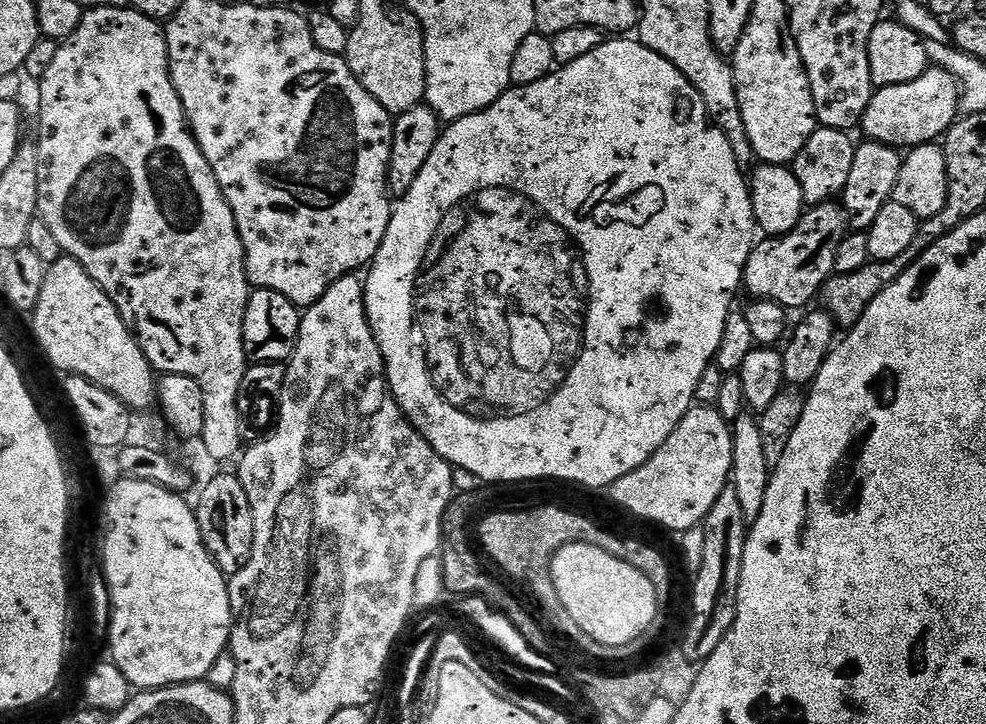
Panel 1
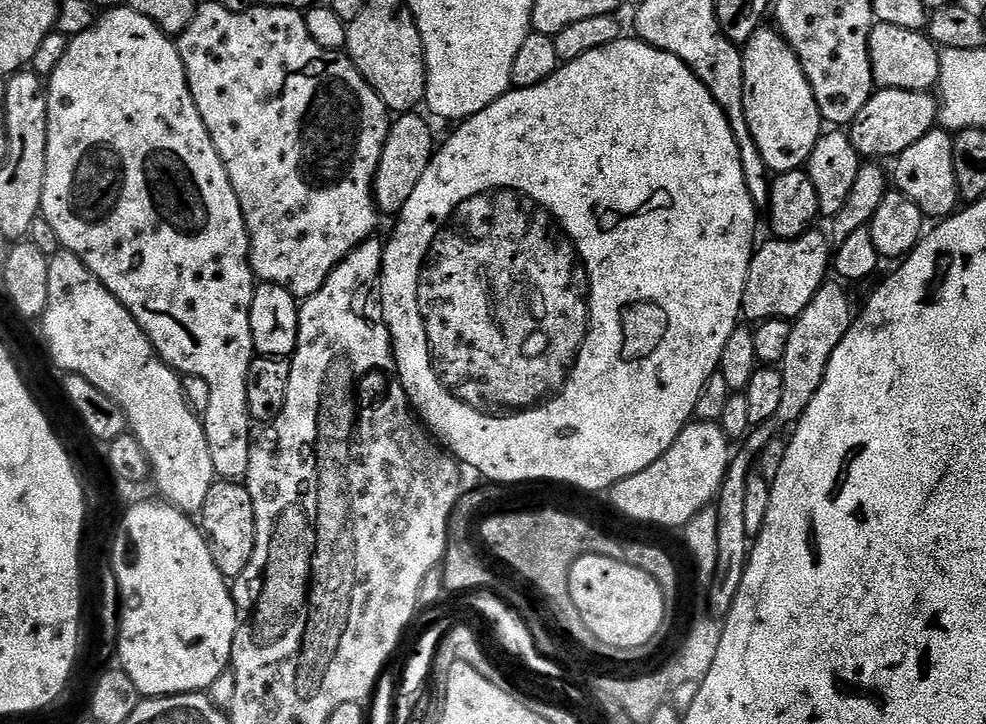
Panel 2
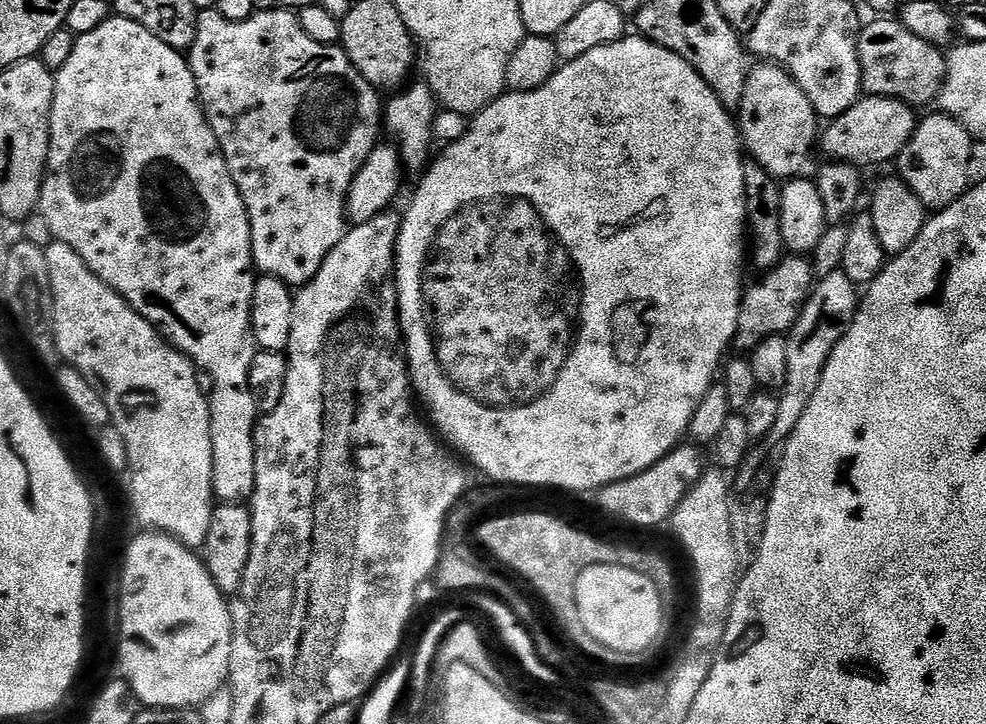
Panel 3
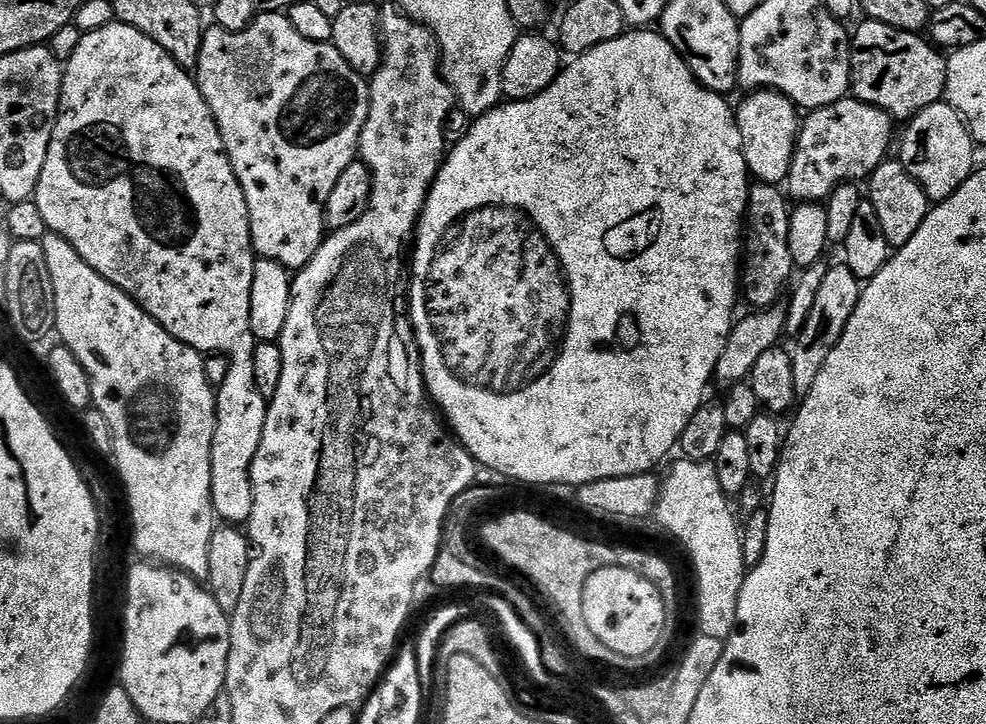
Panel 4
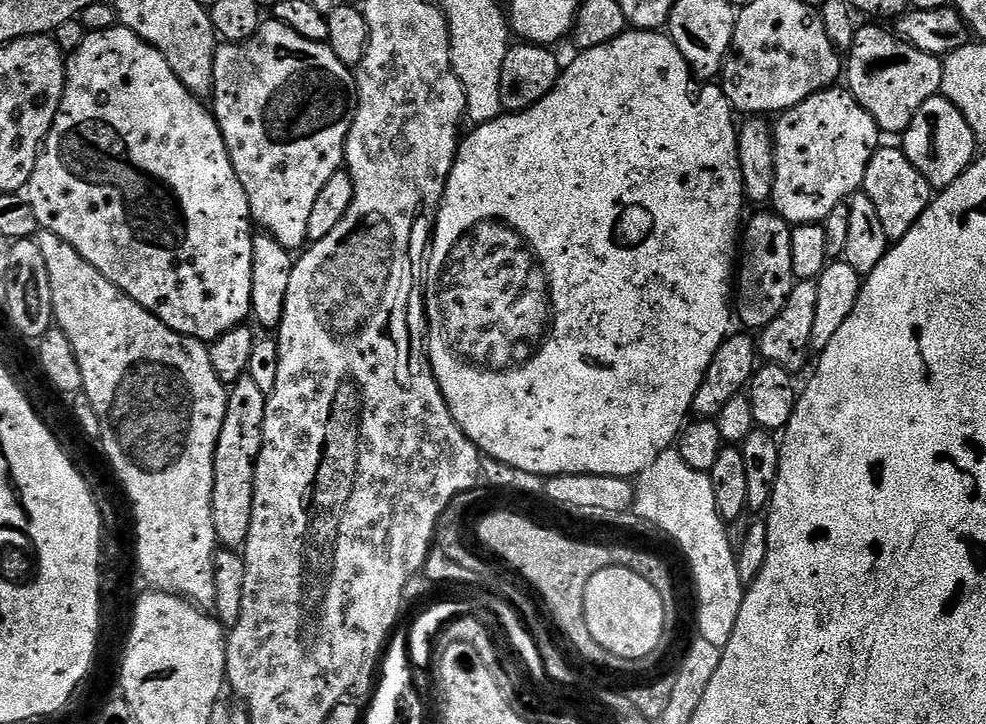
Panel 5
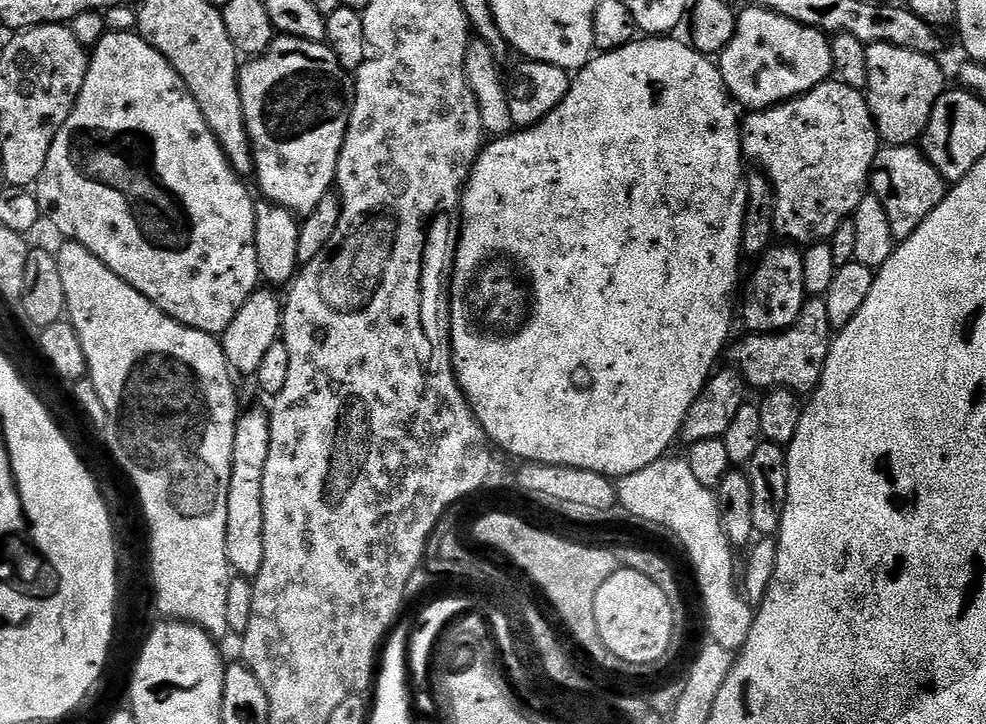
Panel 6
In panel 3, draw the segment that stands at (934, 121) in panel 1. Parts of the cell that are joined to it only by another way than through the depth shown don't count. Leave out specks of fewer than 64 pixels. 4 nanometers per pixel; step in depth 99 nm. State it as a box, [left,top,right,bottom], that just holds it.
[818,95,918,164]

